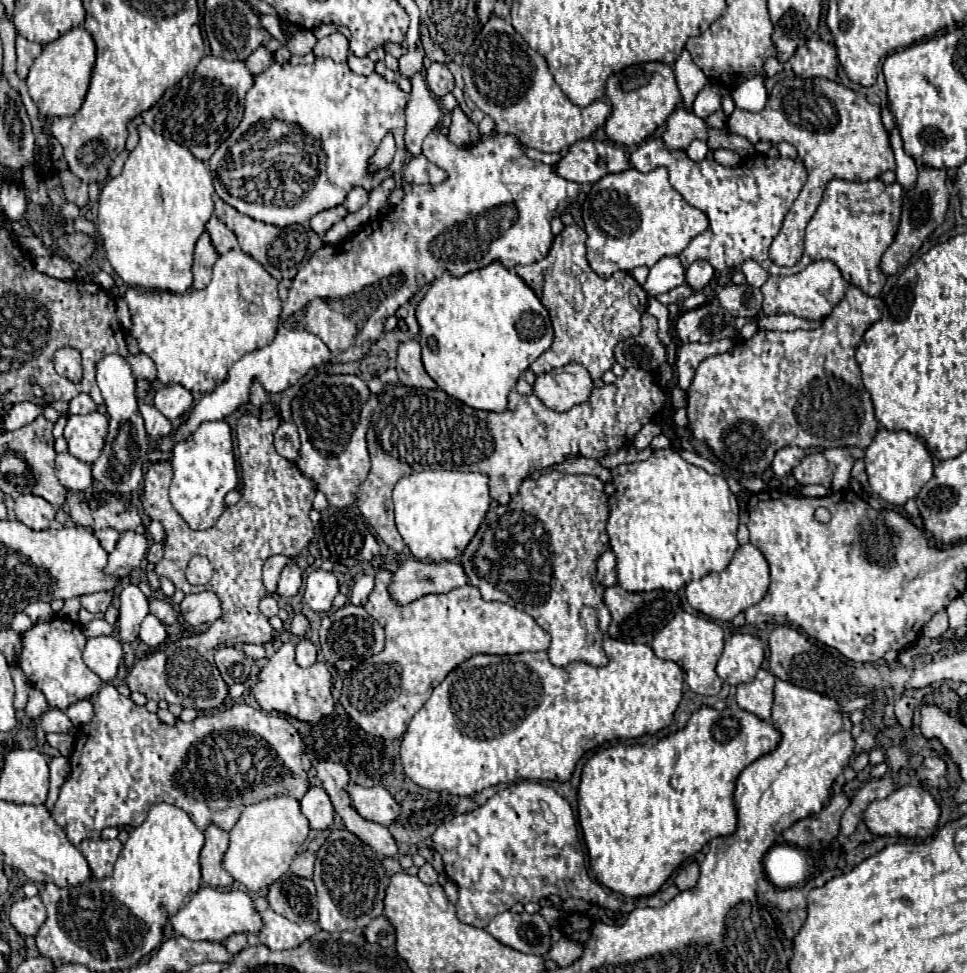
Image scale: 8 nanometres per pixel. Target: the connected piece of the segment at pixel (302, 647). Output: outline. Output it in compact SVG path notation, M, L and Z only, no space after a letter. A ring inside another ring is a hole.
M303 638L303 640L297 644L297 664L303 666L303 668L307 668L307 666L311 666L311 664L315 662L315 658L317 658L317 648L315 648L315 644L313 644L311 640Z

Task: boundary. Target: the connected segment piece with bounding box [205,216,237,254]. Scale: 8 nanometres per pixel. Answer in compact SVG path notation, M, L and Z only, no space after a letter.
M215 216L207 222L205 230L211 234L211 242L215 246L215 250L219 254L227 254L229 250L237 248L237 236L233 234L233 230L229 230L221 220L217 220Z

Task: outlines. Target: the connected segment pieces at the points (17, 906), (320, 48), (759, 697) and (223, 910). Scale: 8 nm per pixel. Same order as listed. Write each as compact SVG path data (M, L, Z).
M39 896L21 898L13 902L9 912L11 926L23 936L35 936L39 926L45 922L45 906Z
M335 32L331 36L325 36L317 40L313 54L319 58L331 58L333 62L347 62L347 52L349 52L349 42L343 34Z
M759 670L755 680L749 684L739 684L737 686L739 708L759 716L761 720L769 720L773 706L773 684L775 676L769 670Z
M211 886L199 888L199 892L189 900L189 904L185 904L177 914L167 916L167 922L175 930L175 934L185 936L193 942L197 942L197 940L221 942L235 932L245 932L245 934L255 932L257 934L261 928L261 916L253 910L253 902L247 892L241 892L235 888L217 890Z

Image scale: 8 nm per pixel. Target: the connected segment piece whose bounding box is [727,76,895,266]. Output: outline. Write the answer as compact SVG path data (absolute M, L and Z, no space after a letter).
M795 76L779 80L773 86L769 100L761 112L753 114L735 108L727 120L727 128L733 134L745 136L753 144L759 140L773 144L793 144L809 174L798 198L783 220L783 230L779 230L769 248L769 258L777 266L795 266L801 260L805 226L817 212L825 186L831 178L867 182L879 178L889 168L895 170L895 158L889 146L889 134L881 122L879 104L871 104L865 96L853 92L851 88L825 78L817 78L817 92L815 80L809 78Z

